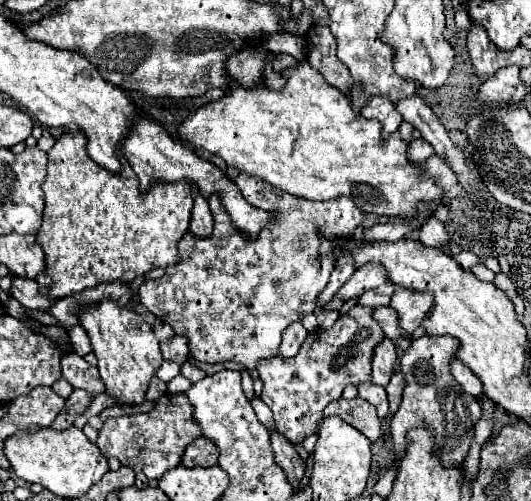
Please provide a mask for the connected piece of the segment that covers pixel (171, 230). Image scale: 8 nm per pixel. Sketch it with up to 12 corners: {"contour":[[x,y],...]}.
{"contour":[[48,152],[40,292],[178,264],[194,186]]}

